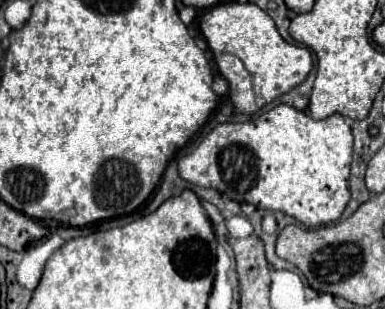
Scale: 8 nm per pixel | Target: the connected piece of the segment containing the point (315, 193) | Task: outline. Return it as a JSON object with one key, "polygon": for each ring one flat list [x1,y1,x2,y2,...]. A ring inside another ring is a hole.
{"polygon":[[277,105,253,121,217,125,193,153,179,159,179,175,193,185,217,189,233,201,253,203,255,207,267,211,283,211,307,227,321,227,337,221,351,199,351,153,351,127,341,115,335,113,323,121,317,121,291,105]]}

